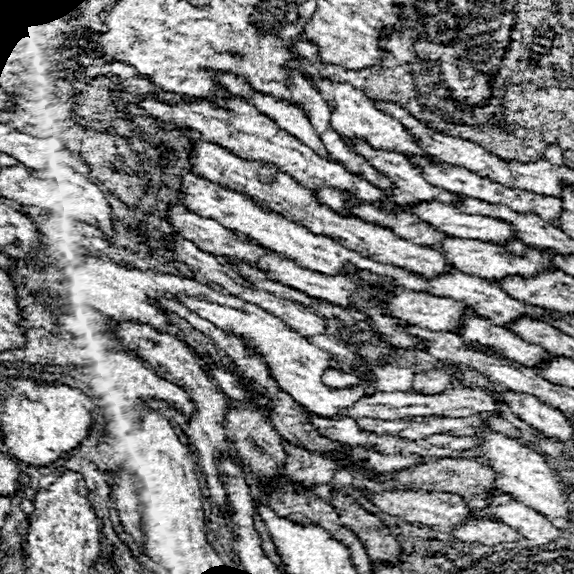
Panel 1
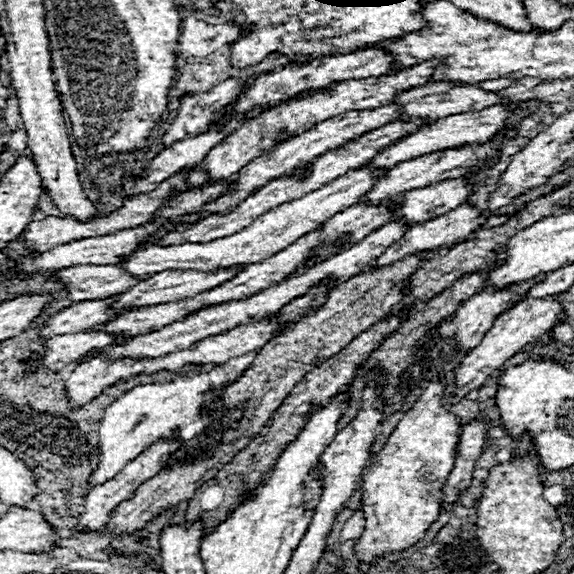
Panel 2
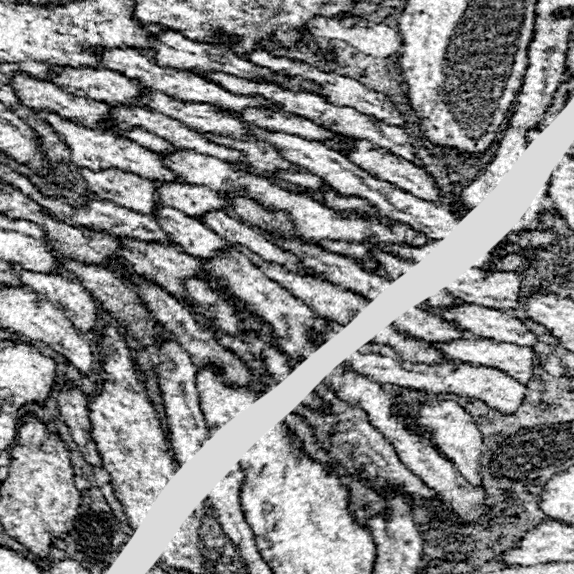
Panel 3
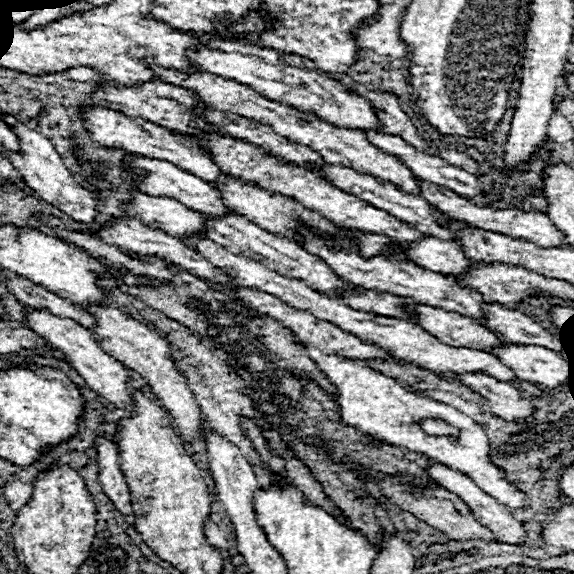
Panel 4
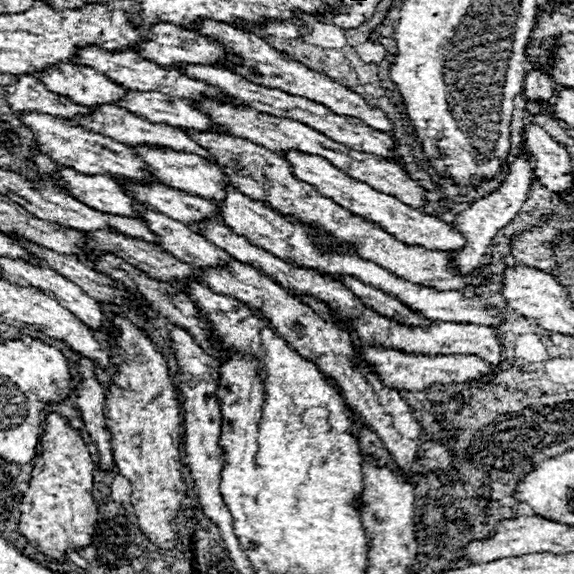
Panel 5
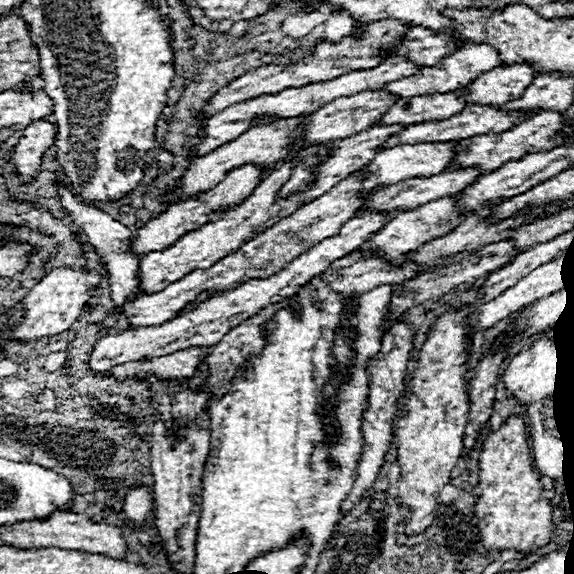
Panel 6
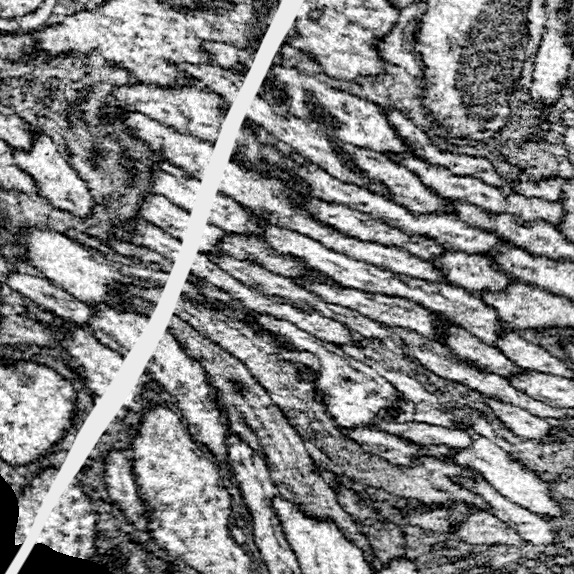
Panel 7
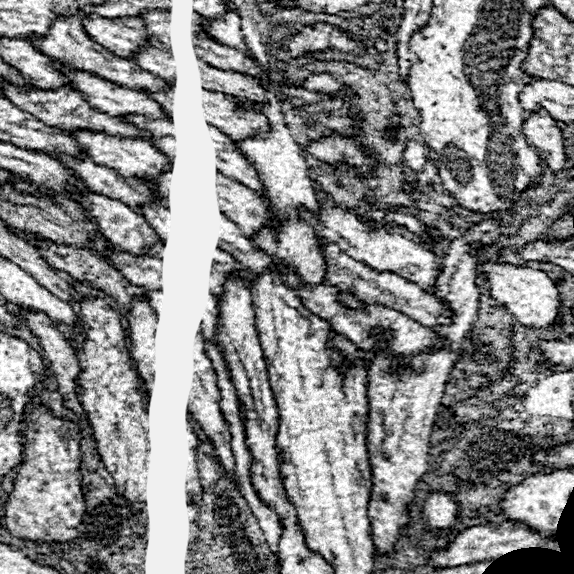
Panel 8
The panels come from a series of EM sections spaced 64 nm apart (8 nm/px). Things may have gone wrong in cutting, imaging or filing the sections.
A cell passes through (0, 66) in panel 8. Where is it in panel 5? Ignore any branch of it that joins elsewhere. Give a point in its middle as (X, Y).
(26, 96)

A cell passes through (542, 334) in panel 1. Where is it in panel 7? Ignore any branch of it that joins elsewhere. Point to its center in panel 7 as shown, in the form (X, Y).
(520, 352)

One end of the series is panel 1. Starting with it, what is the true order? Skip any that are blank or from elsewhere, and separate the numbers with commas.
1, 7, 4, 2, 3, 5, 6, 8

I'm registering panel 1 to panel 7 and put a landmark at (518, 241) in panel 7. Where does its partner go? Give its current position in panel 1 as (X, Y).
(510, 229)

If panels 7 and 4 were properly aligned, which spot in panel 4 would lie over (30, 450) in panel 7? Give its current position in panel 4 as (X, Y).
(44, 453)

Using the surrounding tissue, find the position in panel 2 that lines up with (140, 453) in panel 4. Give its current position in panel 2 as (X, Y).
(429, 453)

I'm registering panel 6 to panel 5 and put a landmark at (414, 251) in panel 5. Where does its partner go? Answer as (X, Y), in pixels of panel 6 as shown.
(158, 258)

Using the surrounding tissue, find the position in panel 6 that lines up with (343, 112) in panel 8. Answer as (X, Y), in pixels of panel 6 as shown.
(239, 118)

